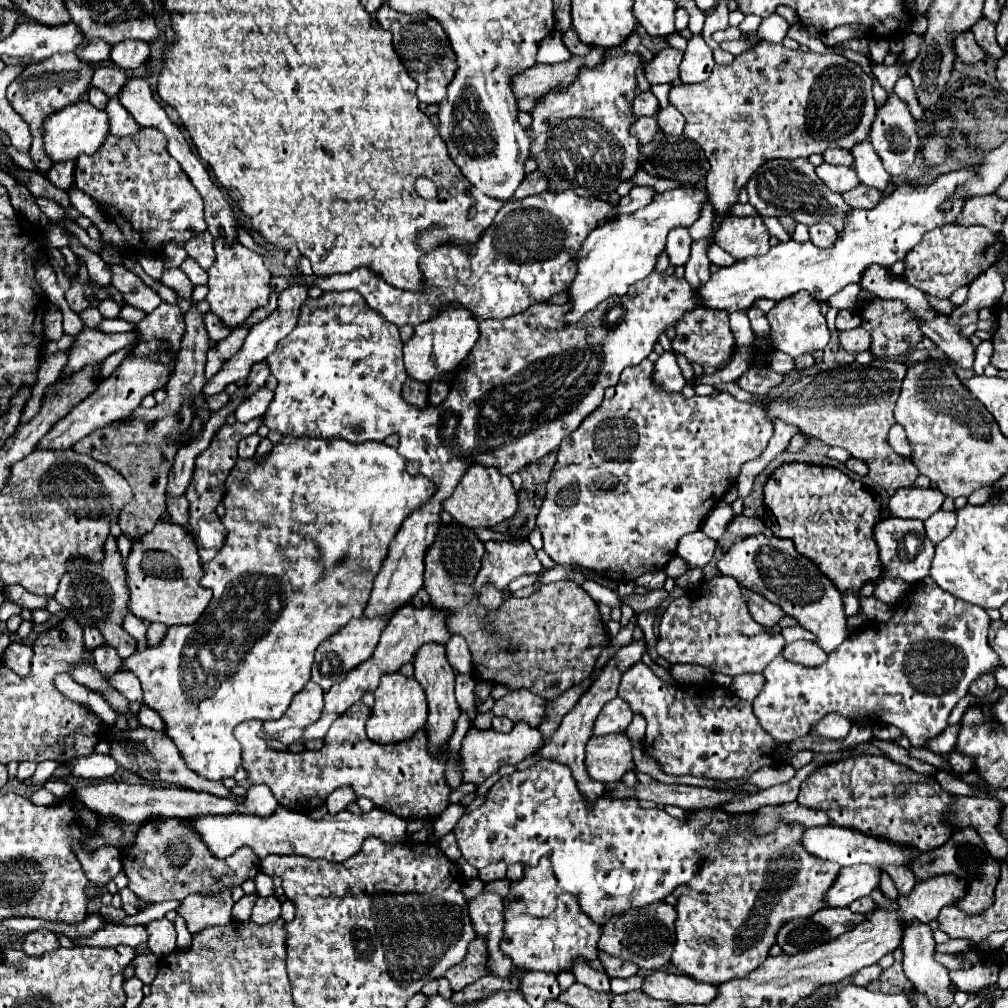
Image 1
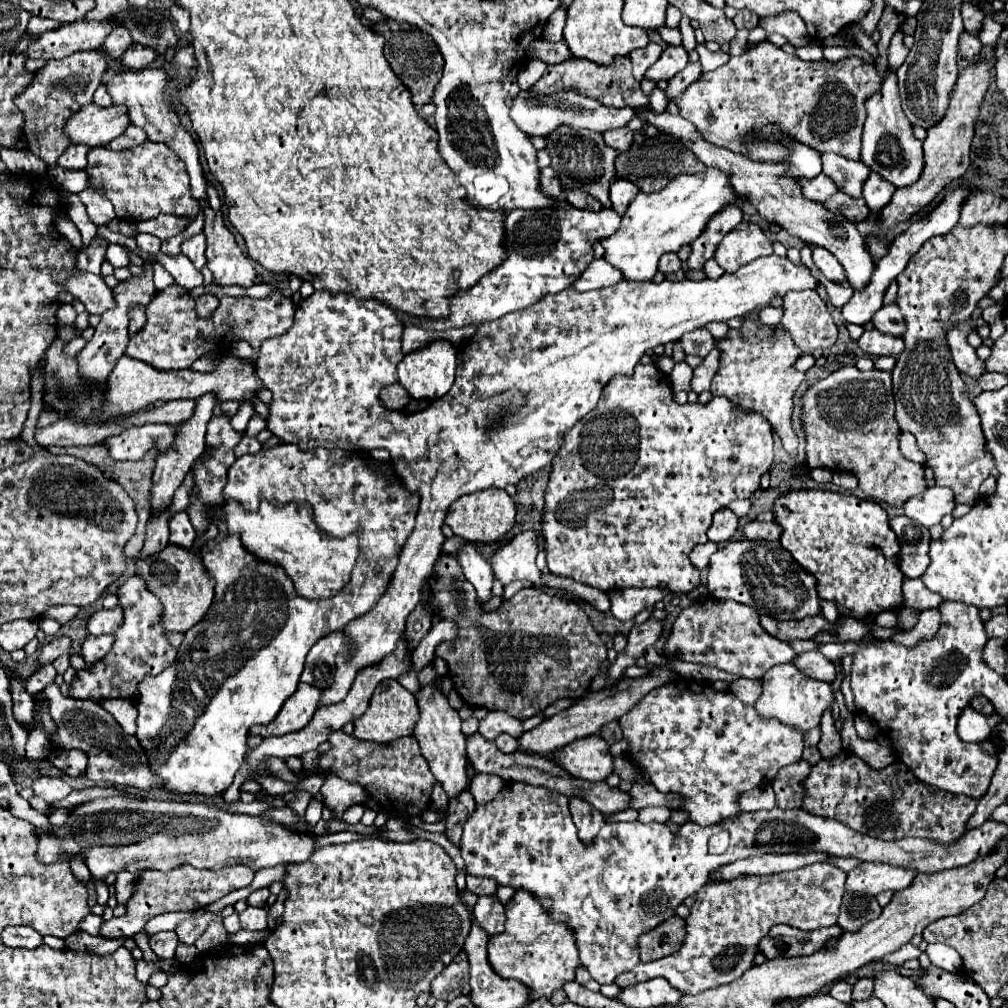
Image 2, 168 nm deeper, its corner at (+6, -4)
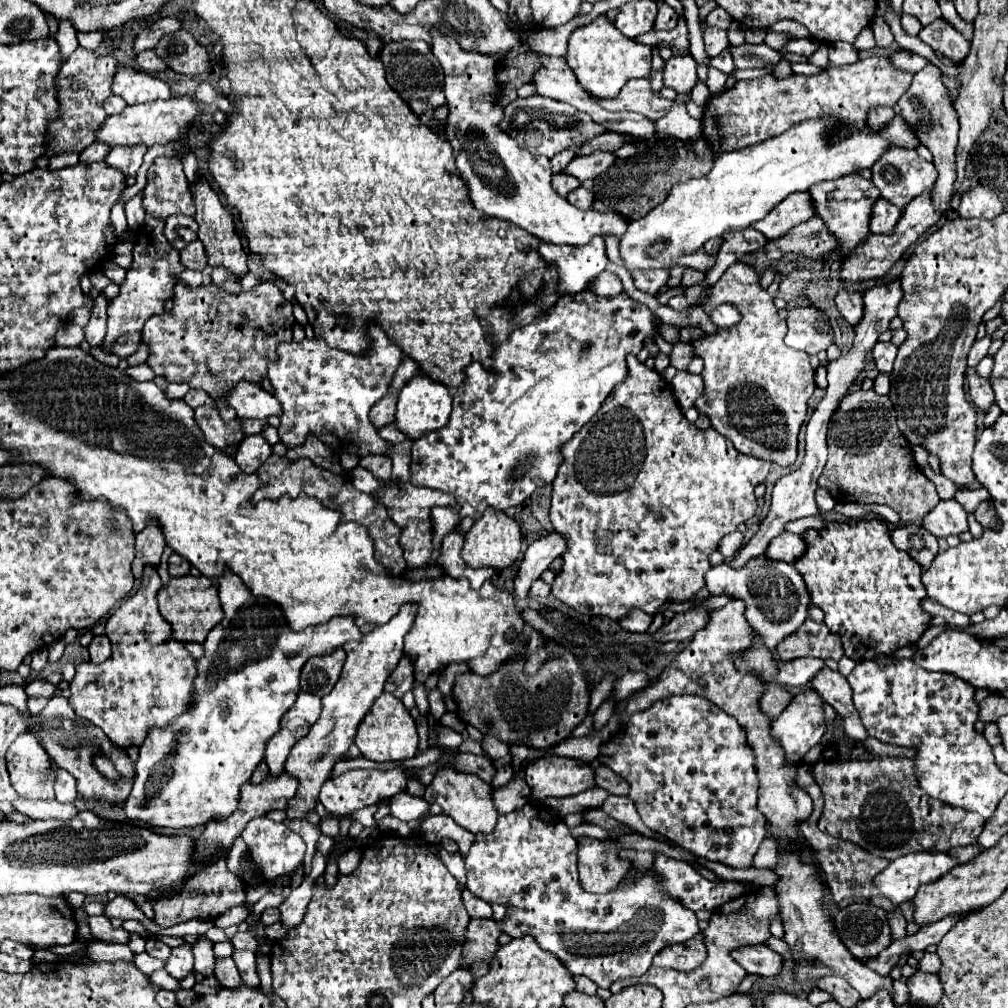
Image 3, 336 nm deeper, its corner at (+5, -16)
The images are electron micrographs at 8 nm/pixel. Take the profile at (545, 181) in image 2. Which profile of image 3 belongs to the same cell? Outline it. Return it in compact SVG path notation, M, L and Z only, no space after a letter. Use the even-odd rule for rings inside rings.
M558 174L558 176L552 176L552 188L560 194L560 196L568 196L568 192L572 192L574 188L578 188L580 182L574 180L574 176L568 176L568 174Z

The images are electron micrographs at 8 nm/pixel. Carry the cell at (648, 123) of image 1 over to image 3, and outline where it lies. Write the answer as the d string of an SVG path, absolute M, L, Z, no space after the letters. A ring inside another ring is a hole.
M594 152L590 156L578 156L572 158L572 162L566 166L566 174L576 176L578 180L592 180L594 176L602 174L606 168L610 168L618 158L612 152Z

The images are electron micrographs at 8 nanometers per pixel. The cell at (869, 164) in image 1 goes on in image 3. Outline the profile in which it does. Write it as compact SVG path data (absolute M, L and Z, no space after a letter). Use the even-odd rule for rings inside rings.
M878 198L874 202L874 210L872 210L872 216L870 216L870 232L874 232L874 234L892 232L900 214L902 214L902 210L898 206L890 204L890 200Z

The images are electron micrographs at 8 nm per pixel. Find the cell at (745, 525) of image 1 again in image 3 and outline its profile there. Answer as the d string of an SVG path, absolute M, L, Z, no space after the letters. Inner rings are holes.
M788 532L776 536L766 548L766 556L768 558L786 560L788 564L792 564L802 552L804 552L802 538L798 534L788 534Z

